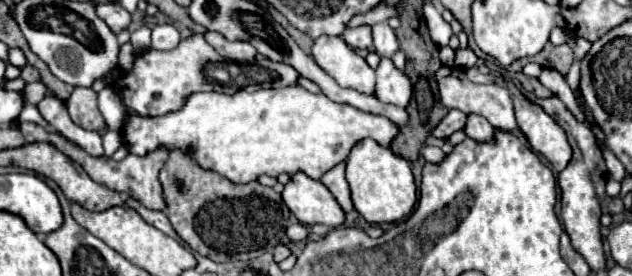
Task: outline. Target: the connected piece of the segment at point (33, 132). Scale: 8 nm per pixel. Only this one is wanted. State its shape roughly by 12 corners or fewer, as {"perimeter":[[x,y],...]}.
{"perimeter":[[20,125],[26,143],[48,141],[96,181],[164,211],[158,173],[166,149],[122,161],[90,157],[62,135]]}

